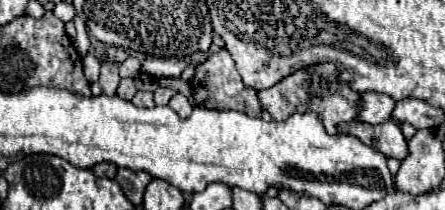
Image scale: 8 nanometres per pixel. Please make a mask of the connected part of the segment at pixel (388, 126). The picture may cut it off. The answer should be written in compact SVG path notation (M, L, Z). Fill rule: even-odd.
M352 121L346 125L340 125L344 133L356 135L366 145L382 151L386 157L404 159L408 155L408 143L400 131L400 127L394 121L384 121L378 125L366 125L362 121Z

